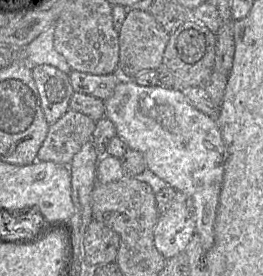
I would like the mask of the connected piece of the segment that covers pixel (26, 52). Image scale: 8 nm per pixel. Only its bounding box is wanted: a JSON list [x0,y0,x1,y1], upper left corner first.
[20,24,72,74]

